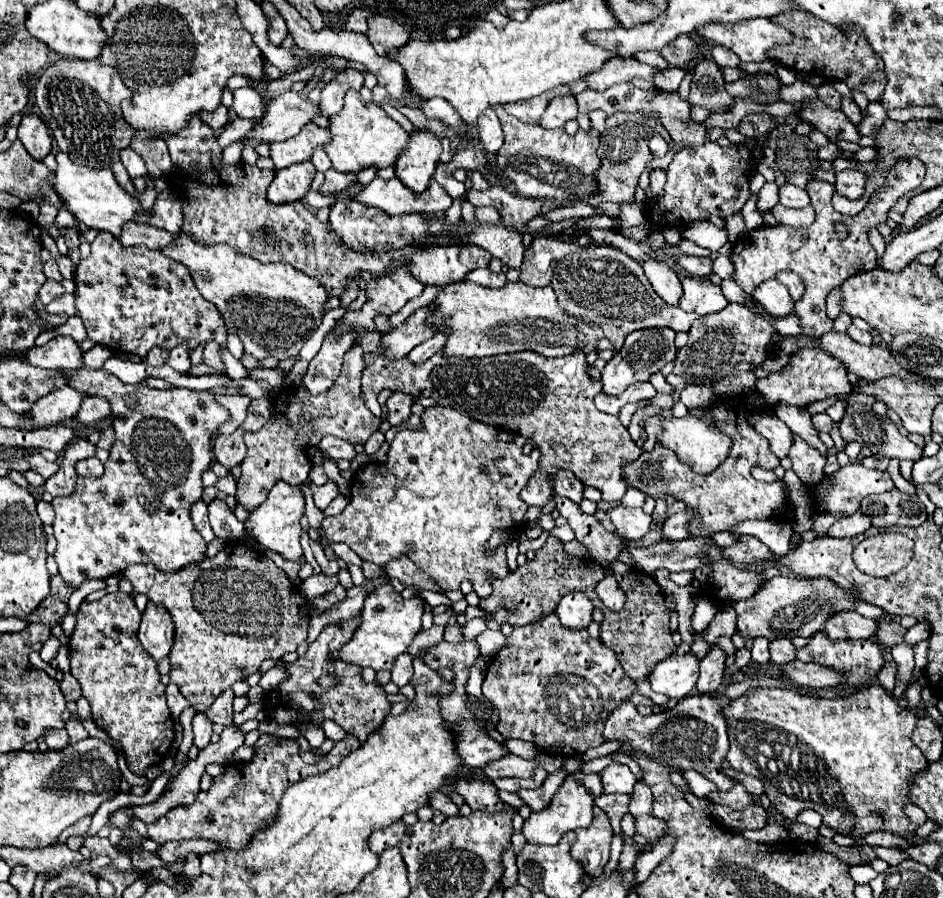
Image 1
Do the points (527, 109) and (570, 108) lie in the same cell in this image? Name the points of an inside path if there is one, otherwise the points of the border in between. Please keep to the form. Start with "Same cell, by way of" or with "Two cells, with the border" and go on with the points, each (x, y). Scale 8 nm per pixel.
Two cells, with the border (537, 125), (538, 120), (540, 120), (540, 116), (544, 114), (545, 107), (548, 106), (548, 102), (551, 97), (571, 93)

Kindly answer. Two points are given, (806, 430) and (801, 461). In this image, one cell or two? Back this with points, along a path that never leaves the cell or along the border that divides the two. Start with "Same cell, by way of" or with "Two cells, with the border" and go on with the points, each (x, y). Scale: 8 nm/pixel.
Two cells, with the border (793, 434), (803, 438), (812, 448), (815, 448), (822, 456), (826, 457)

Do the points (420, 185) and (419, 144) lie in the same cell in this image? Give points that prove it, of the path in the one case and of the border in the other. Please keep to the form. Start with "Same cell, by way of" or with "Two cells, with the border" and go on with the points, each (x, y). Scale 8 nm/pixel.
Same cell, by way of (429, 164)

